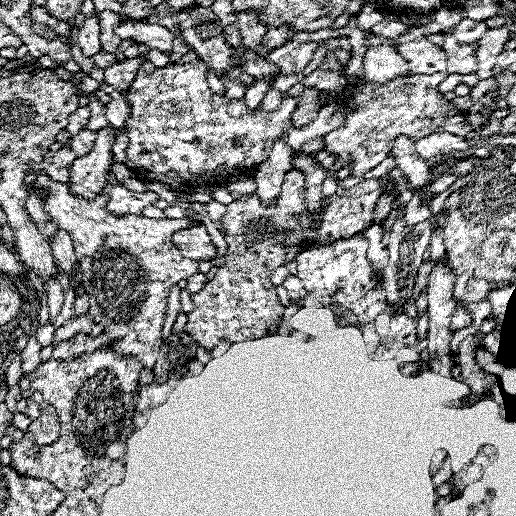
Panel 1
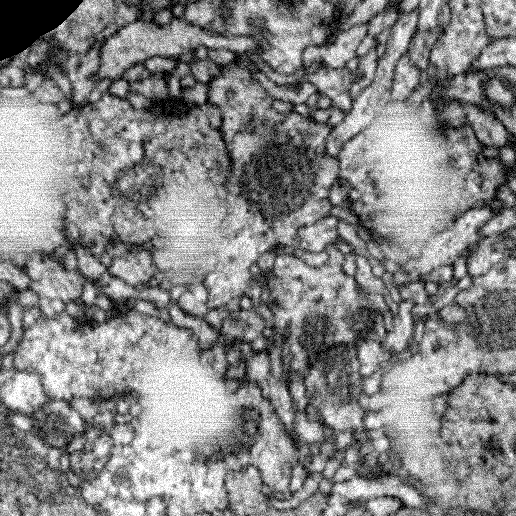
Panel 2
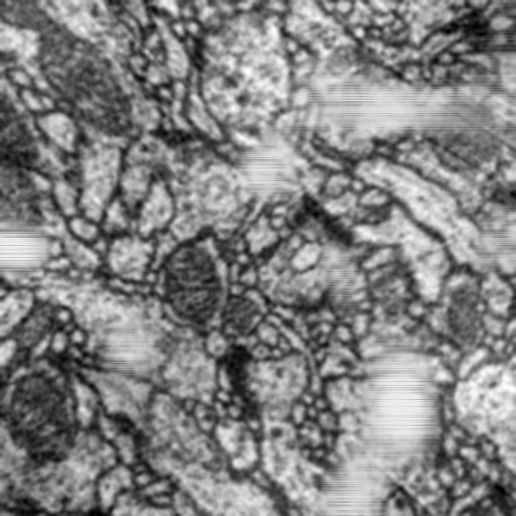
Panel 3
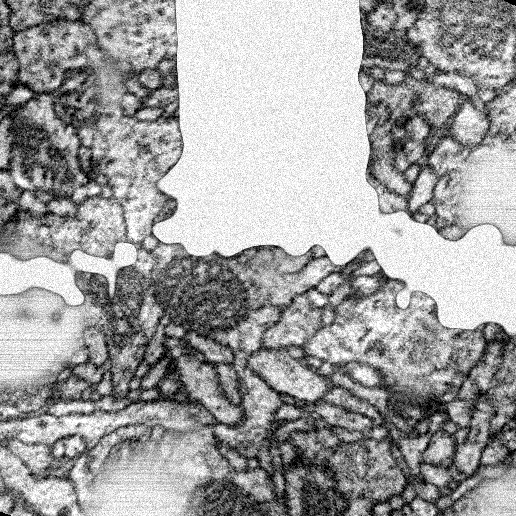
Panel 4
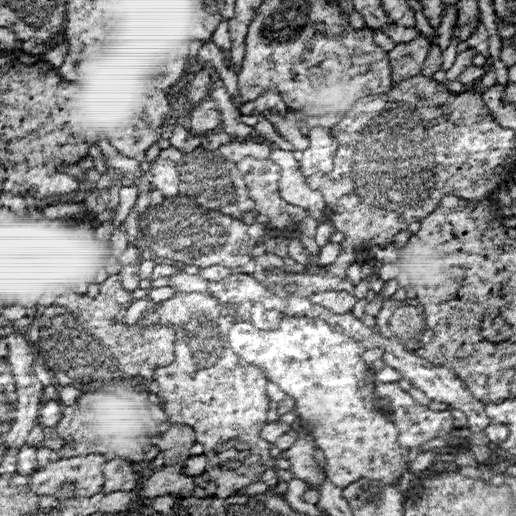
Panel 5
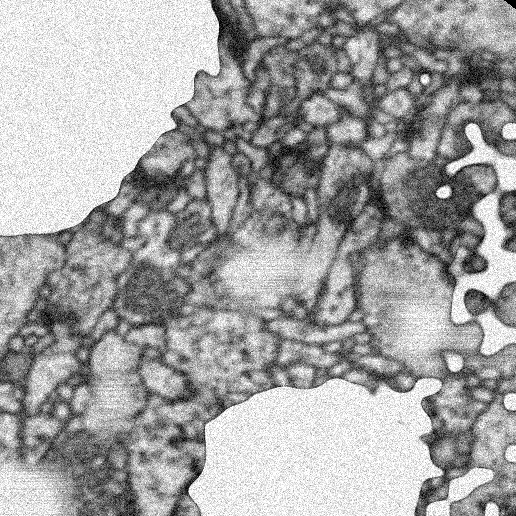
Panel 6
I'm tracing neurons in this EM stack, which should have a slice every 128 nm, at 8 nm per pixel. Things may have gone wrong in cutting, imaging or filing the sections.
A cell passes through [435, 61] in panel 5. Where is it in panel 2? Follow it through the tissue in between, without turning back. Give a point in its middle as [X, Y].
[331, 115]

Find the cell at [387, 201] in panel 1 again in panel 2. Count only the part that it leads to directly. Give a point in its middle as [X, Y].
[197, 96]

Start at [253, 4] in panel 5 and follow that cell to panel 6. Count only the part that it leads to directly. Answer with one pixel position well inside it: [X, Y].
[159, 378]

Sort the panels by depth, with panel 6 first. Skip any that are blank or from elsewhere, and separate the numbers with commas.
6, 3, 4, 1, 2, 5

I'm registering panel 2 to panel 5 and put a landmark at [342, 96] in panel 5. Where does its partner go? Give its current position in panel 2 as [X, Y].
[358, 183]

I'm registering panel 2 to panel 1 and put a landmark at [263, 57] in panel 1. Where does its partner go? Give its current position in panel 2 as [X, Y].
[419, 79]

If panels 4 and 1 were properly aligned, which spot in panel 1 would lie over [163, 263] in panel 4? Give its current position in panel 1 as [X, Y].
[137, 358]

